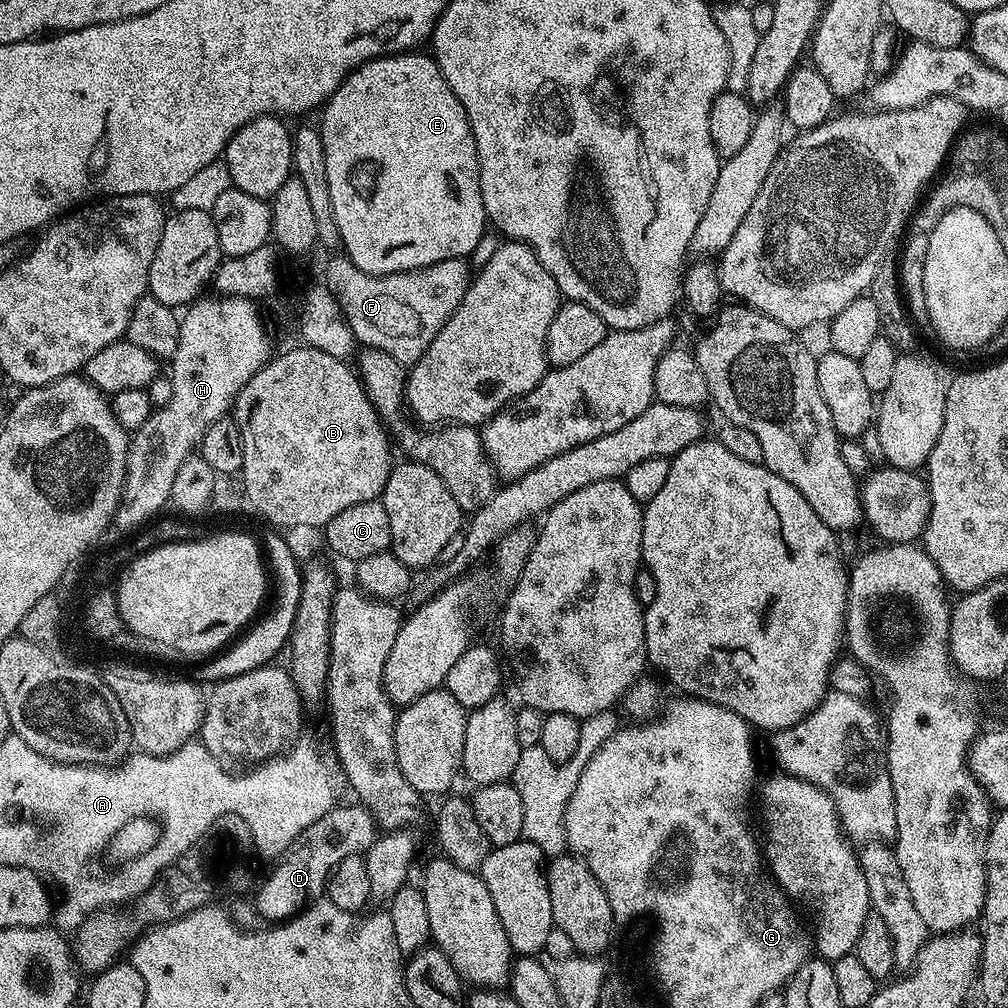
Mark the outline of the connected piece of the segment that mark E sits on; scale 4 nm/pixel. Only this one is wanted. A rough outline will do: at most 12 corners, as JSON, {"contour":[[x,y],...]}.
{"contour":[[428,54],[353,68],[318,123],[343,255],[471,257],[466,110]]}

